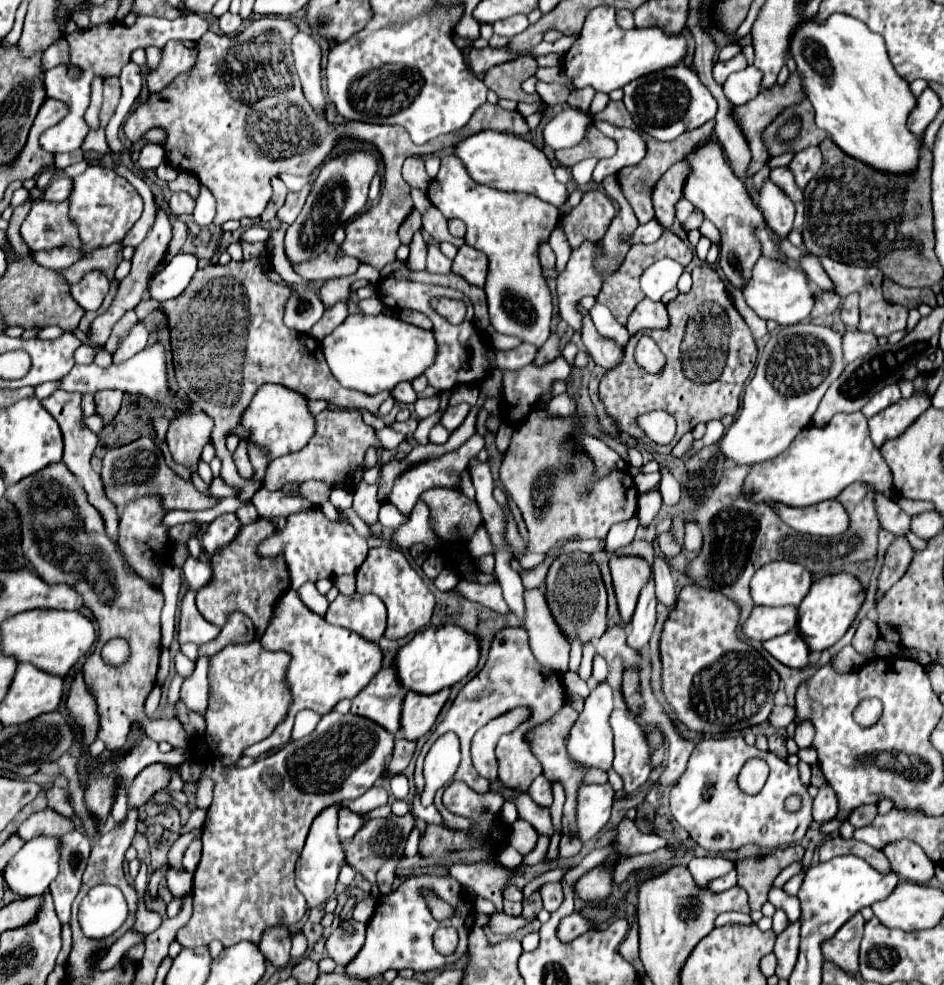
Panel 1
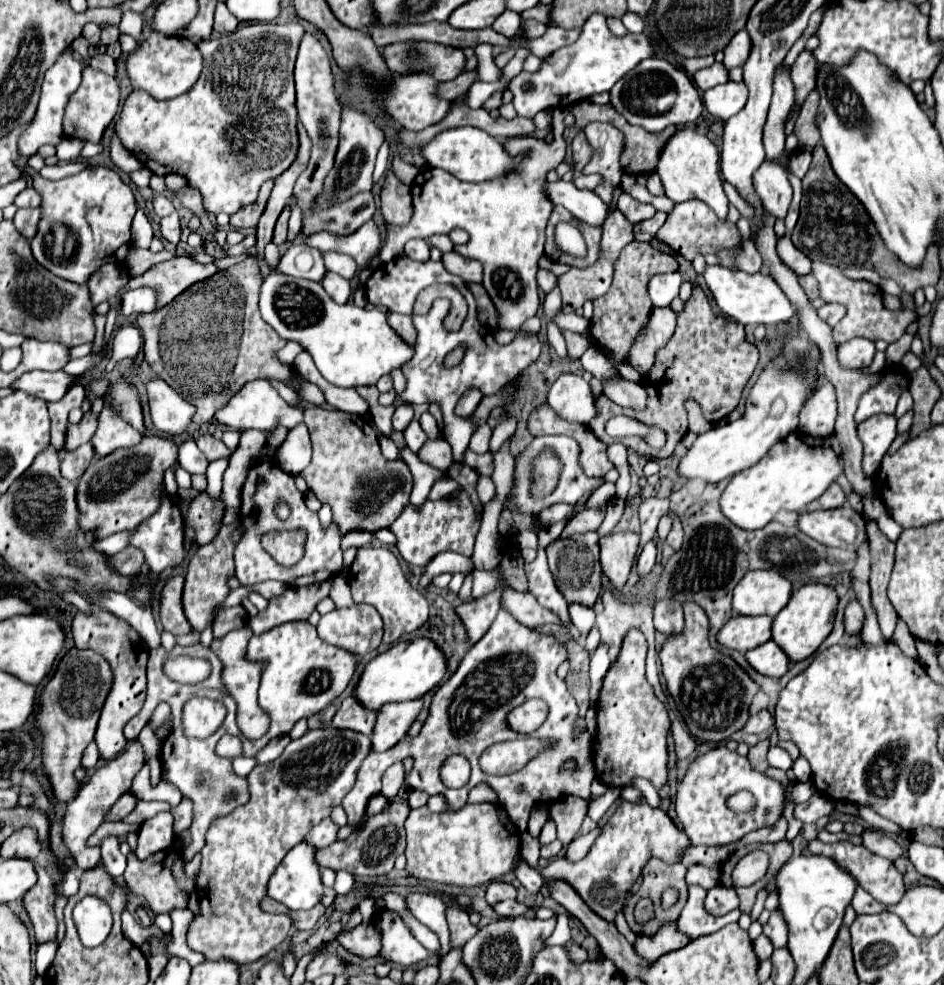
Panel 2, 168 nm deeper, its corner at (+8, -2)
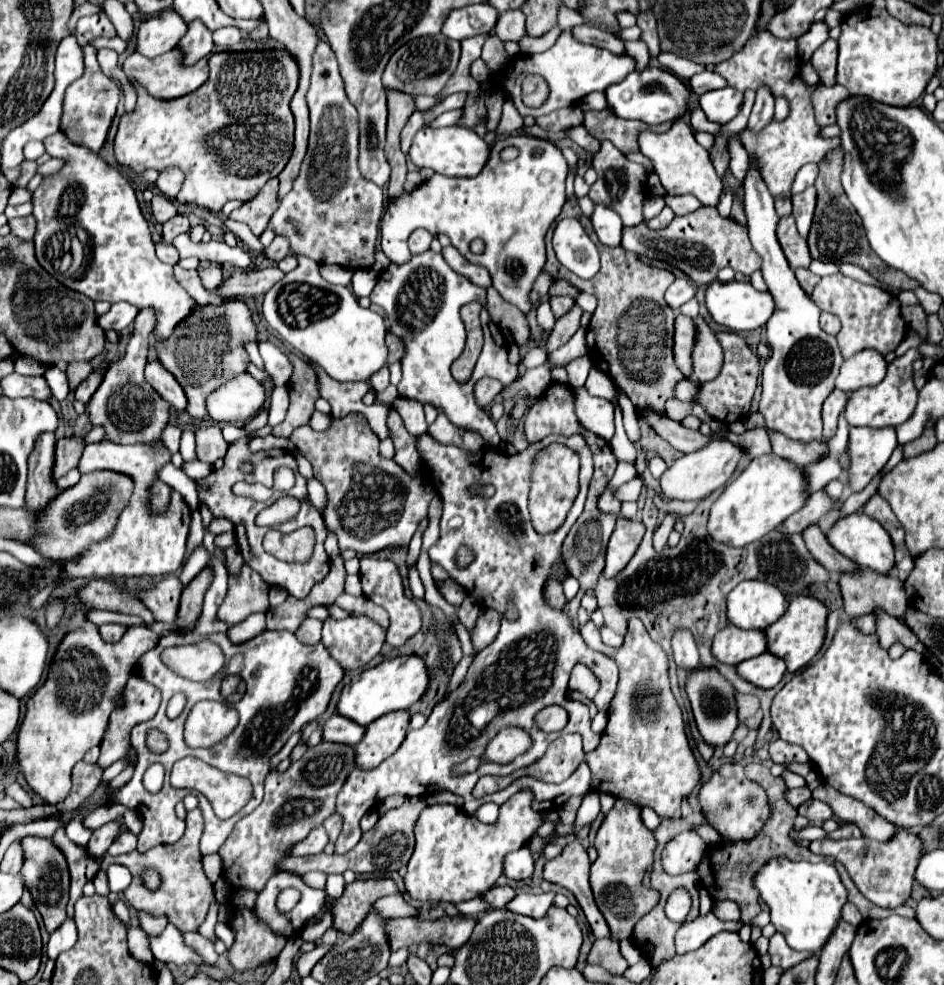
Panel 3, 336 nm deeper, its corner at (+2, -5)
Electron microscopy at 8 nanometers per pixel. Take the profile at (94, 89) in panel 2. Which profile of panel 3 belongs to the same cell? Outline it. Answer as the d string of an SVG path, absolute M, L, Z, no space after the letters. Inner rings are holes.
M91 45L83 47L83 63L85 63L83 75L77 81L73 81L67 87L67 93L65 93L63 115L61 115L61 131L67 137L71 137L75 143L89 145L89 149L99 151L105 143L107 131L109 131L111 121L115 117L115 109L117 109L117 103L119 103L121 89L117 87L117 83L113 83L101 71L101 67L97 63L97 51Z

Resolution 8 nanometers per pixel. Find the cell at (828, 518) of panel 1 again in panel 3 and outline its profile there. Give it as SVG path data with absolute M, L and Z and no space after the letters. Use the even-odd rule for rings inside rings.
M853 513L849 517L843 517L841 521L837 521L831 527L827 537L831 539L831 545L835 545L835 549L839 549L839 553L849 557L859 567L867 567L867 569L873 569L873 571L877 571L881 575L889 575L897 565L895 545L891 541L889 533L875 519L871 519L871 517L863 515L863 513Z

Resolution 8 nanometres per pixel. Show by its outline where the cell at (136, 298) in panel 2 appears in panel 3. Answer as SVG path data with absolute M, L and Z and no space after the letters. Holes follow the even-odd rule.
M113 303L111 309L105 313L105 315L99 315L97 317L97 325L103 329L103 331L109 331L109 329L115 329L115 331L121 331L125 329L129 323L135 321L137 317L137 309L129 303Z

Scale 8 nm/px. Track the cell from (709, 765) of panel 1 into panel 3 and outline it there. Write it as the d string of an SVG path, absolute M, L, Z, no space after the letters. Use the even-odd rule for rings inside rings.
M737 763L721 765L715 775L701 787L699 805L707 813L707 821L727 839L751 839L763 827L769 807L763 803L763 789L749 781L743 773L743 767Z

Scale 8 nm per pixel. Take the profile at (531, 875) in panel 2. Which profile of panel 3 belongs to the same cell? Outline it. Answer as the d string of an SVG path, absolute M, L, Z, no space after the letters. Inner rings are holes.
M523 847L513 853L507 853L503 861L503 873L507 879L515 879L515 881L529 879L533 875L533 859L529 849Z

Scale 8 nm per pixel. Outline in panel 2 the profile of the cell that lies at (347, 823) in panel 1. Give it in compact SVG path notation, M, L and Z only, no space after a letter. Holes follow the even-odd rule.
M323 818L309 834L309 842L315 846L315 848L325 848L329 844L333 844L337 840L337 832L339 832L339 826L331 820L331 818Z

